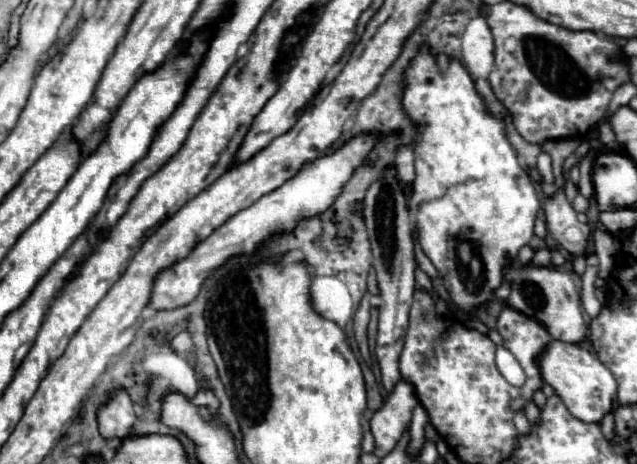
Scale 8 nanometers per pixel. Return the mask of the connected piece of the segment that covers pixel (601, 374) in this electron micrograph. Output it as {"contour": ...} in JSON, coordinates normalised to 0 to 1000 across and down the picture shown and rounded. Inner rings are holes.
{"contour":[[[865,733],[865,741],[859,746],[859,759],[852,759],[849,767],[849,806],[852,819],[871,836],[874,853],[887,866],[890,884],[915,905],[915,909],[931,909],[931,914],[943,914],[947,897],[965,884],[965,858],[969,858],[969,823],[959,810],[959,802],[953,797],[953,789],[947,789],[940,780],[937,767],[931,767],[925,754],[918,754],[915,746],[903,746],[903,741],[884,741],[878,733]]]}

